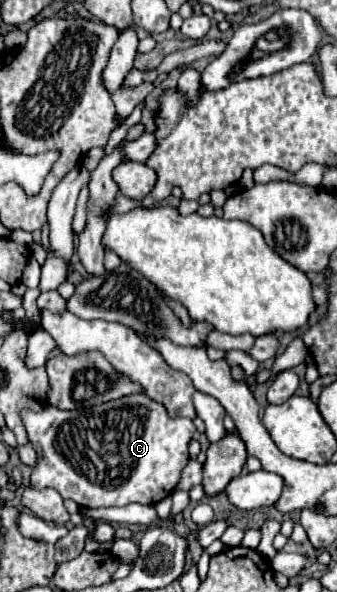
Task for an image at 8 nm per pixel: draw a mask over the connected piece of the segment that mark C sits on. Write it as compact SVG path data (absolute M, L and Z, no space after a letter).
M130 394L86 410L58 410L46 406L36 412L24 408L20 412L30 444L38 460L32 468L32 488L54 488L64 500L74 500L82 508L108 508L126 504L156 504L170 496L178 484L180 472L188 462L188 444L196 432L190 418L170 418L166 408L146 394Z

